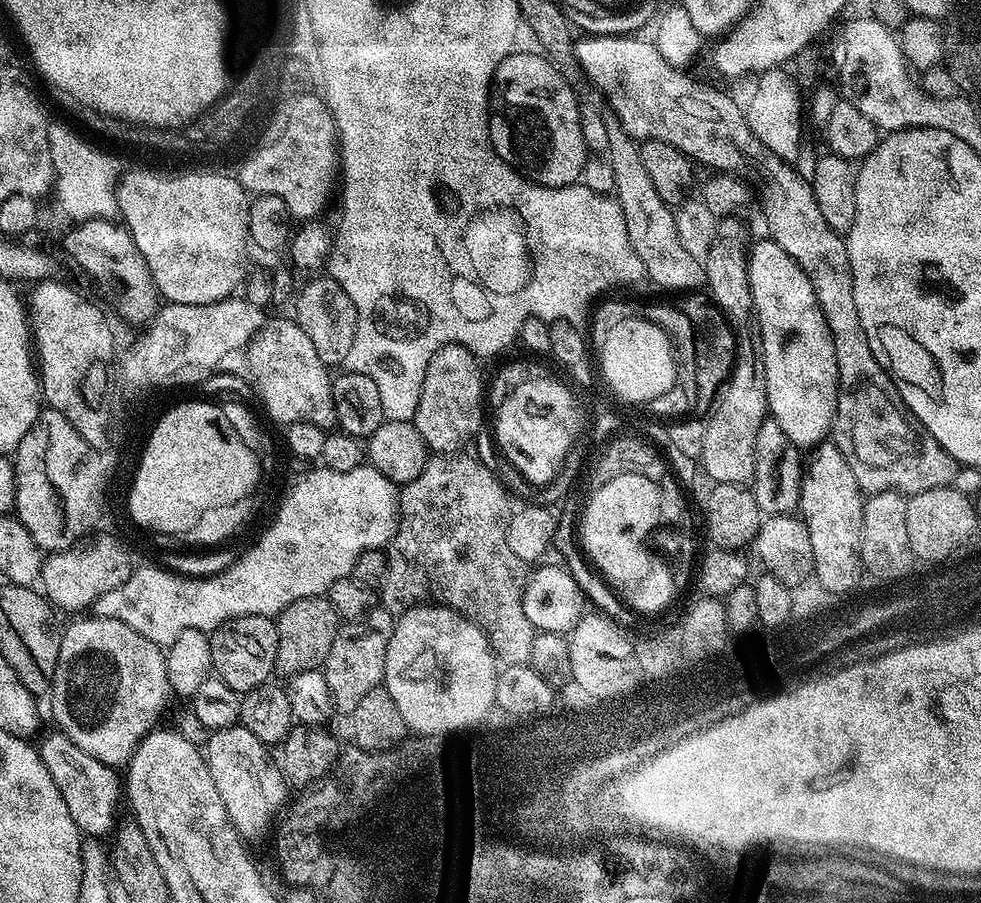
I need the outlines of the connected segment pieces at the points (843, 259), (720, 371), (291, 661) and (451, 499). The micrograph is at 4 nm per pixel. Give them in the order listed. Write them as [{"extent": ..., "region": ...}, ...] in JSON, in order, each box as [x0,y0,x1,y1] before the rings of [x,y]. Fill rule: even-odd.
[{"extent":[575,35,958,497],"region":[[[589,35],[584,40],[577,39],[575,41],[575,59],[580,59],[580,64],[584,67],[584,72],[589,81],[597,89],[600,88],[604,91],[607,107],[615,110],[616,117],[622,122],[622,126],[626,130],[626,134],[630,134],[632,139],[637,142],[646,140],[664,140],[668,144],[673,144],[677,150],[684,153],[689,160],[699,164],[709,164],[712,170],[720,174],[739,174],[741,177],[747,178],[749,181],[756,180],[756,184],[760,187],[760,208],[764,211],[764,216],[768,219],[768,232],[767,235],[775,241],[776,244],[782,246],[786,250],[788,256],[794,258],[798,262],[798,266],[806,274],[806,278],[810,278],[810,286],[814,286],[814,294],[820,303],[822,314],[826,318],[826,326],[830,326],[830,334],[834,338],[834,354],[836,355],[836,365],[838,366],[838,378],[840,379],[840,386],[836,389],[836,416],[832,419],[832,431],[830,433],[831,443],[842,454],[842,458],[846,458],[847,464],[850,466],[850,471],[854,473],[854,478],[858,478],[858,486],[860,491],[865,494],[874,492],[899,492],[905,497],[912,497],[918,495],[922,491],[934,490],[936,487],[949,487],[953,483],[958,465],[953,460],[950,454],[946,454],[946,450],[939,444],[932,435],[926,430],[926,426],[922,426],[922,422],[918,422],[911,410],[906,406],[906,402],[902,398],[902,394],[898,390],[898,386],[892,381],[892,376],[888,373],[888,369],[884,367],[880,361],[874,358],[874,354],[870,350],[870,342],[866,338],[866,330],[862,330],[862,318],[858,318],[858,306],[854,302],[854,278],[850,270],[850,258],[848,254],[847,241],[826,223],[826,218],[822,215],[822,210],[818,207],[818,202],[814,199],[811,183],[804,180],[797,174],[794,166],[782,158],[778,158],[778,154],[774,154],[774,150],[770,150],[766,146],[762,146],[762,142],[758,142],[758,138],[754,138],[754,134],[748,125],[748,118],[743,107],[740,108],[723,92],[720,88],[715,88],[712,84],[703,84],[700,80],[695,80],[692,76],[687,76],[689,73],[683,68],[676,68],[670,62],[666,62],[666,58],[662,58],[662,54],[657,50],[655,43],[651,39],[636,40],[635,35],[621,35],[621,36],[597,36]]]},{"extent":[678,292,736,415],"region":[[[704,292],[687,293],[678,307],[694,326],[695,350],[695,394],[692,406],[693,413],[707,415],[711,411],[713,398],[721,385],[729,379],[736,361],[735,333],[729,328],[724,313],[715,306],[712,298]]]},{"extent":[275,596,341,678],"region":[[[324,596],[302,598],[298,602],[286,605],[275,617],[278,634],[276,651],[276,672],[291,678],[306,670],[317,670],[323,665],[330,646],[334,646],[334,634],[341,626],[341,618],[334,606]]]},{"extent":[378,454,536,661],"region":[[[436,454],[436,464],[431,464],[428,460],[425,468],[428,472],[422,470],[422,474],[418,474],[418,478],[414,478],[414,482],[403,485],[398,492],[398,519],[396,522],[396,532],[392,539],[386,545],[386,555],[388,557],[388,569],[384,575],[384,583],[378,589],[379,599],[382,601],[383,611],[388,614],[403,614],[410,608],[415,608],[429,596],[429,601],[435,602],[437,605],[454,608],[460,615],[465,616],[471,624],[476,624],[484,631],[484,637],[488,640],[490,647],[494,646],[496,652],[504,660],[517,661],[522,660],[528,653],[528,644],[531,644],[531,638],[536,633],[530,618],[526,618],[526,610],[522,610],[522,598],[524,597],[524,586],[526,583],[526,566],[510,551],[510,545],[506,542],[506,516],[500,513],[500,507],[504,504],[504,496],[506,497],[506,489],[501,484],[494,472],[485,466],[485,464],[477,460],[475,455],[468,454]]]}]

